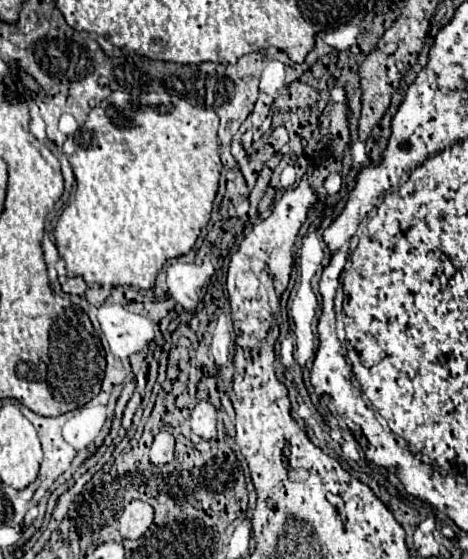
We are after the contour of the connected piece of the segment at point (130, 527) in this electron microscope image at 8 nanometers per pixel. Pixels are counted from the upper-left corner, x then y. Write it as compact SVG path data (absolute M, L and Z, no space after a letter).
M130 501L120 515L120 535L126 539L138 539L152 525L154 509L146 501Z

